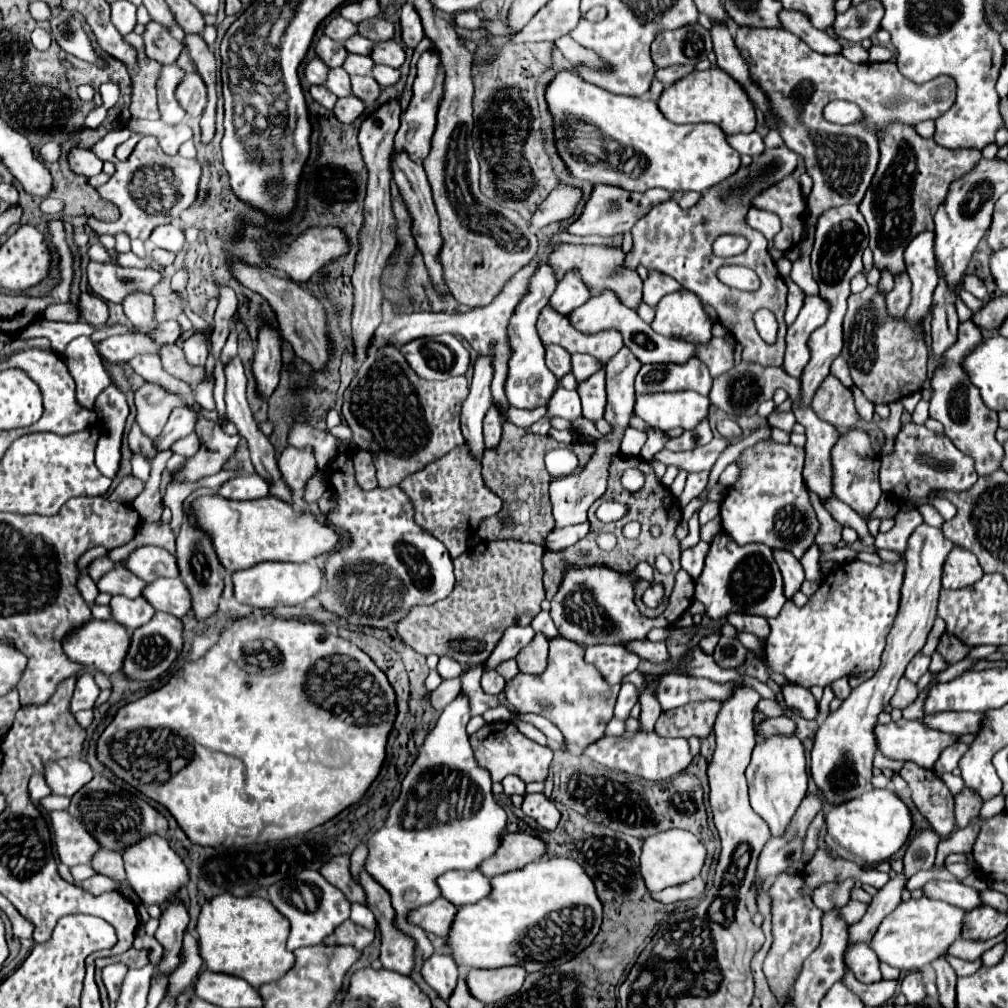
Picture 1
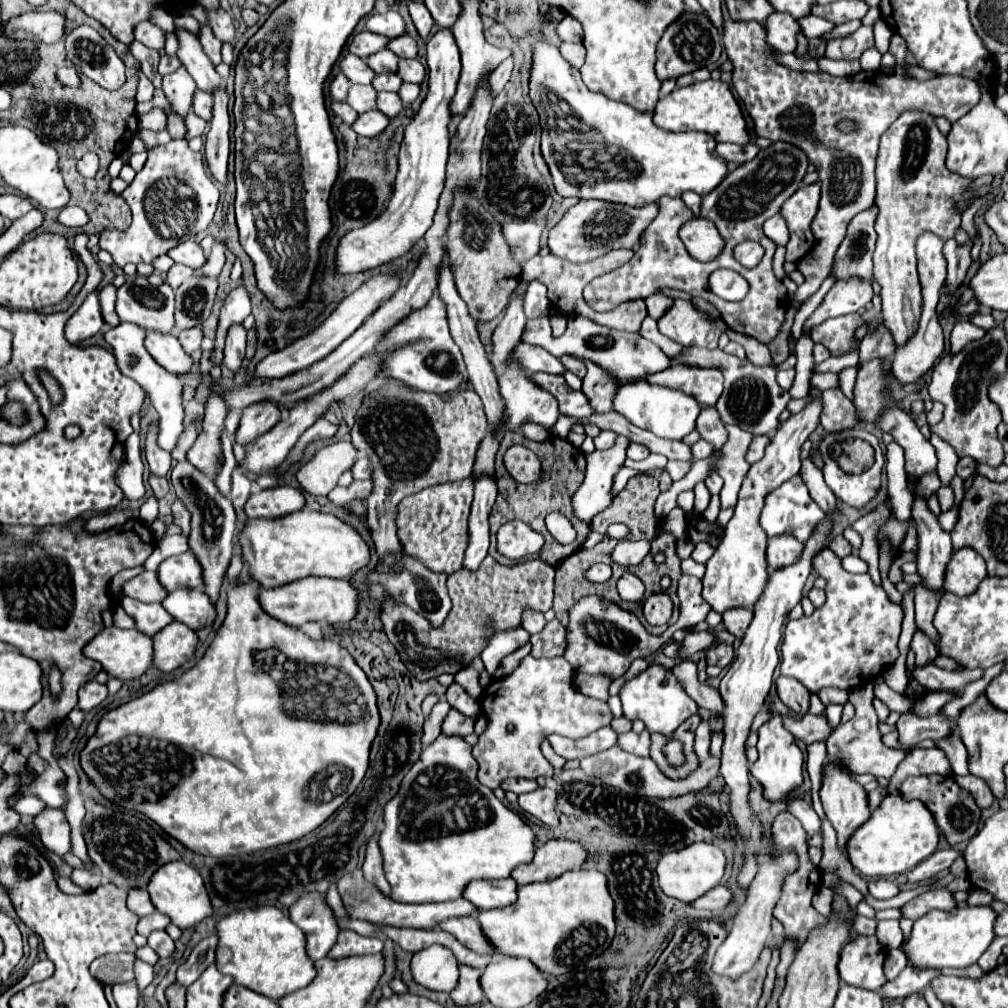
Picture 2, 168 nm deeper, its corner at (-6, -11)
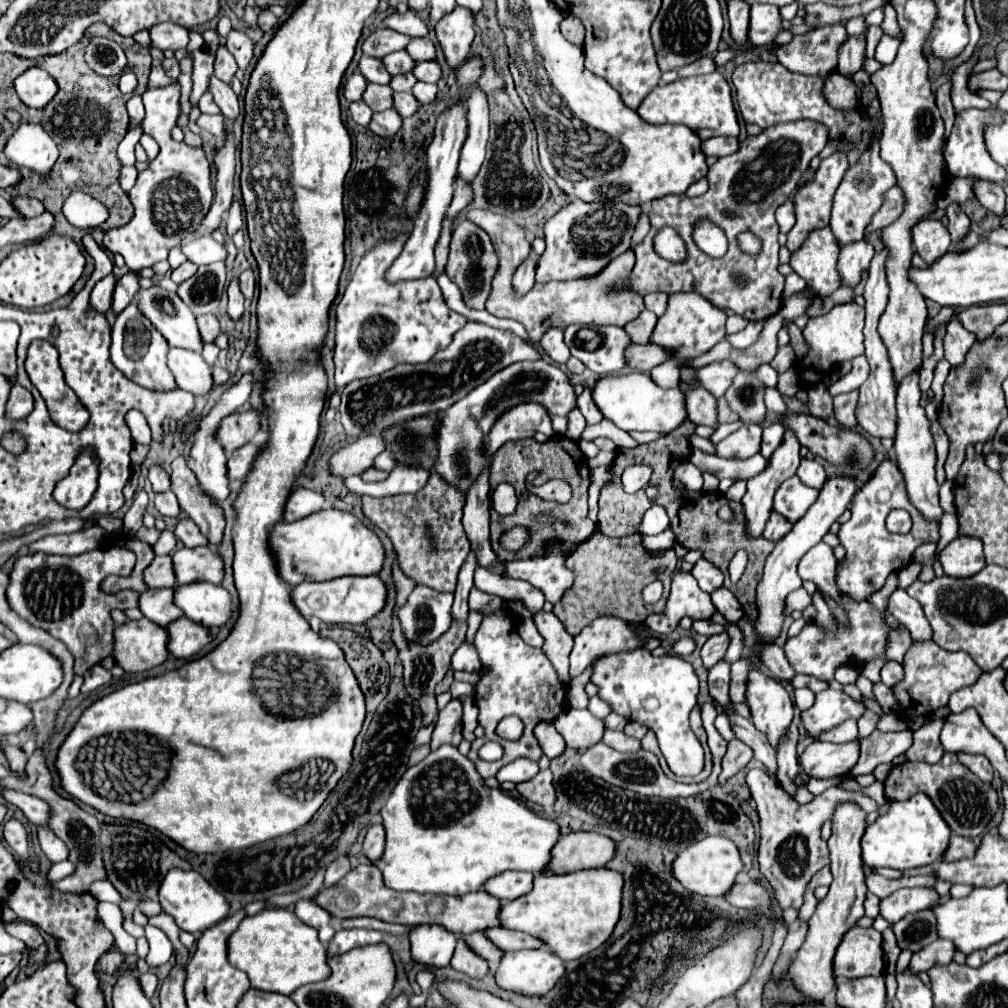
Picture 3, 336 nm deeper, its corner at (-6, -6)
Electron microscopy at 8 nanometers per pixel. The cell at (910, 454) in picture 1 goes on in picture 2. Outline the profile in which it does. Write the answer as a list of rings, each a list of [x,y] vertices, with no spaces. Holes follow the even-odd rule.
[[[888,405],[880,419],[880,429],[888,431],[894,441],[906,451],[906,475],[908,479],[920,479],[926,473],[934,473],[938,465],[936,449],[932,443],[920,433],[912,417],[898,409],[896,405]]]

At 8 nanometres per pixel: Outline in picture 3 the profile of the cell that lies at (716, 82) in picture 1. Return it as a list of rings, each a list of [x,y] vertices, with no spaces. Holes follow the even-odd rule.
[[[712,72],[708,76],[692,76],[680,78],[672,84],[654,88],[642,104],[636,108],[638,116],[648,124],[684,124],[700,136],[700,140],[712,136],[738,136],[738,116],[732,102],[732,90],[720,72]]]

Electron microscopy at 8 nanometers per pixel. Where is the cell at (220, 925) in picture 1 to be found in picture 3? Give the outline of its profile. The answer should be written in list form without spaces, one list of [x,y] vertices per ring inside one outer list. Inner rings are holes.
[[[266,908],[254,916],[246,916],[228,940],[228,960],[234,968],[248,974],[252,988],[266,990],[266,992],[278,992],[278,994],[292,994],[302,984],[320,982],[330,976],[326,948],[324,944],[320,944],[318,932],[312,926],[304,924],[294,912],[286,908]]]

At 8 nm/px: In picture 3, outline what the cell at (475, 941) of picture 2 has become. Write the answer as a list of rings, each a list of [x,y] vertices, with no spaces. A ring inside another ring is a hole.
[[[490,928],[484,932],[498,948],[502,948],[504,952],[508,950],[522,950],[522,948],[542,948],[544,942],[536,940],[534,936],[528,936],[524,932],[516,932],[516,930],[508,930],[508,928]]]

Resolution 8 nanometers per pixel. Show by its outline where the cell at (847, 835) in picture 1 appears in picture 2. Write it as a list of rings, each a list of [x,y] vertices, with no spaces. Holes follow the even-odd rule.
[[[888,795],[872,811],[872,817],[852,833],[846,843],[846,855],[854,869],[864,877],[890,877],[914,869],[918,863],[928,859],[938,845],[940,831],[934,823],[932,813],[922,801],[906,801],[900,795]]]

